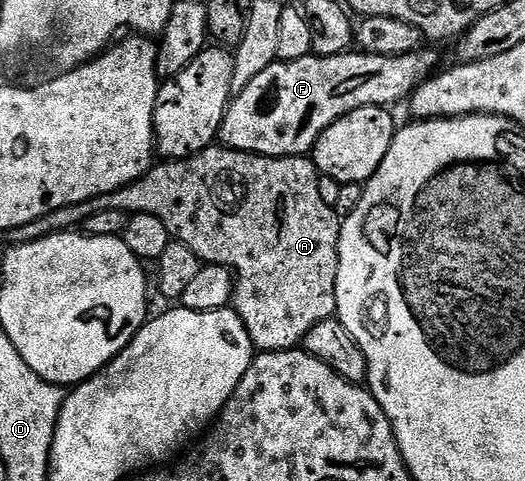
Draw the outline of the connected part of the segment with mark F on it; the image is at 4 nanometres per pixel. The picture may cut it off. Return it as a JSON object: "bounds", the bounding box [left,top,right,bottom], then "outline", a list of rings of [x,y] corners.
{"bounds":[218,47,440,157],"outline":[[[420,47],[415,52],[409,55],[373,55],[372,53],[364,53],[362,51],[348,51],[345,53],[338,53],[332,57],[302,57],[296,61],[281,61],[276,60],[274,65],[265,67],[265,71],[261,71],[261,75],[257,75],[257,79],[253,79],[253,83],[249,83],[249,87],[238,90],[234,94],[233,100],[227,107],[227,114],[223,116],[223,126],[219,128],[218,140],[222,142],[226,148],[237,149],[241,152],[255,153],[258,156],[267,157],[302,157],[310,154],[314,150],[317,139],[321,139],[321,135],[329,128],[334,121],[341,119],[345,115],[349,115],[349,111],[357,111],[361,107],[369,107],[370,105],[381,105],[384,107],[394,106],[394,101],[410,98],[414,93],[415,88],[436,70],[440,68],[439,53],[435,47]]]}

